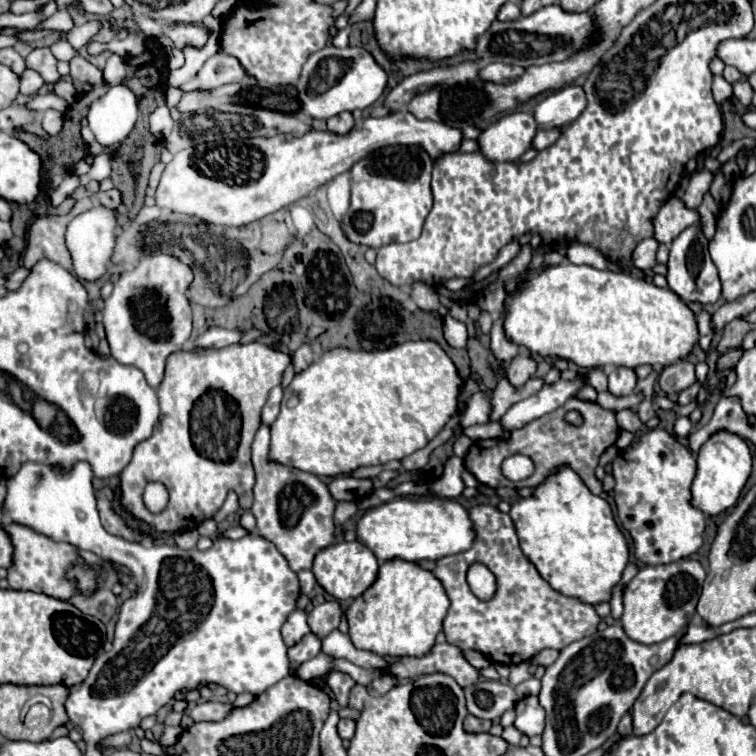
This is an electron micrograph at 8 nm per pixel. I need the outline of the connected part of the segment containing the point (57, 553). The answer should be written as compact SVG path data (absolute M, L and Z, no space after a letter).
M1 524L1 528L7 532L7 536L13 544L13 562L11 562L11 568L7 568L9 588L43 592L43 594L59 598L59 600L69 600L75 594L79 594L77 582L65 578L67 570L73 564L85 562L79 556L79 550L75 546L65 544L65 542L55 542L49 536L43 536L43 534L35 532L33 528L21 526L21 524Z

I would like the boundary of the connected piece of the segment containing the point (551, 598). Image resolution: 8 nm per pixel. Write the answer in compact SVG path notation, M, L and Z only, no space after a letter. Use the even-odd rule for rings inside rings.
M475 506L469 512L471 512L471 520L475 520L475 534L477 534L473 548L469 548L467 552L461 552L459 556L447 556L443 560L437 560L437 568L433 570L433 574L441 580L443 588L447 590L447 596L451 600L451 606L443 620L443 634L447 636L449 644L459 646L461 650L477 650L477 652L485 654L491 662L513 666L513 664L531 660L535 654L539 654L545 648L563 650L567 644L597 632L601 618L597 616L595 608L589 604L583 604L575 598L555 592L539 576L535 566L525 558L525 554L519 548L517 532L515 532L515 526L513 526L513 520L509 514L499 512L495 506ZM473 562L483 562L497 578L497 592L495 592L493 600L489 600L489 602L481 602L469 590L469 584L465 582L465 572Z

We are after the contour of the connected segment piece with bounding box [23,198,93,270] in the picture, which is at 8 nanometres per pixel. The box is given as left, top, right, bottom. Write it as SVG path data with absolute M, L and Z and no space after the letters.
M81 198L75 202L73 210L65 216L45 216L37 218L31 228L29 228L29 238L27 238L27 248L23 256L25 268L31 268L37 260L49 258L61 264L67 270L73 270L71 254L65 246L65 228L67 224L87 208L91 208L91 198Z

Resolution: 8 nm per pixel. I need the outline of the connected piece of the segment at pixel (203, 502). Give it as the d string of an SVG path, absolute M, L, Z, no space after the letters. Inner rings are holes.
M249 342L249 344L231 344L227 348L207 348L207 350L179 350L179 352L173 352L169 358L167 358L167 368L165 368L165 378L161 382L161 386L157 388L157 398L159 398L159 406L161 406L161 420L159 420L159 426L153 430L153 436L139 442L133 450L133 460L125 466L125 470L121 472L121 502L125 504L125 508L139 520L151 524L157 532L181 532L181 530L187 530L187 528L197 528L203 520L211 518L225 502L225 496L229 490L235 490L237 496L239 496L239 506L243 510L249 510L251 504L253 504L253 486L255 486L255 472L251 468L251 440L261 424L261 408L265 406L267 402L267 396L269 396L269 390L277 384L281 384L281 378L283 378L283 370L289 366L289 354L283 354L283 352L277 352L261 342ZM207 392L207 420L197 420L197 424L191 422L191 410L195 406L195 402ZM147 482L161 482L165 484L165 488L169 490L169 504L163 512L159 514L151 514L145 504L143 504L143 488Z

